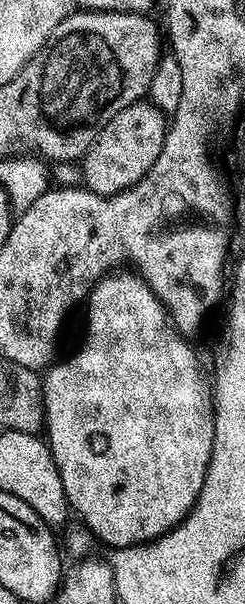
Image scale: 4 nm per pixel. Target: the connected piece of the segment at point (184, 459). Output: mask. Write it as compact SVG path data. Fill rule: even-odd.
M118 269L109 275L103 275L97 283L94 284L94 288L90 290L90 294L86 296L84 300L84 308L86 307L86 336L82 339L82 348L79 351L71 353L67 359L59 358L57 362L53 364L45 372L42 381L42 409L44 412L44 438L46 444L50 446L50 452L52 457L56 461L56 469L60 473L60 481L64 485L64 493L66 494L67 504L79 515L81 522L84 524L87 532L91 536L94 535L98 539L103 539L107 543L107 548L117 549L119 547L135 547L137 543L148 543L152 539L159 539L164 533L168 533L172 530L177 523L182 522L185 519L186 514L194 508L194 502L196 497L200 493L200 489L204 485L204 477L206 476L206 470L208 469L208 461L212 457L212 441L214 440L214 396L212 394L211 384L202 376L202 371L198 368L198 359L194 356L194 351L189 347L187 336L183 335L177 327L174 326L174 320L171 319L169 311L160 300L156 297L156 293L149 285L142 280L142 276L135 273L130 269Z

